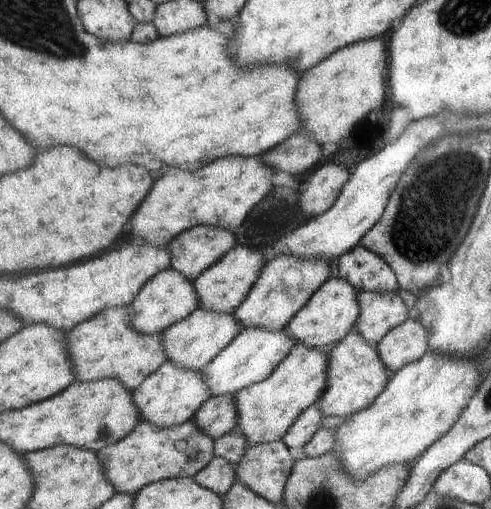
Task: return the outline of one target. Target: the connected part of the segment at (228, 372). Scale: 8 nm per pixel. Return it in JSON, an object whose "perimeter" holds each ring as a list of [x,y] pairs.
{"perimeter":[[[246,327],[242,334],[225,349],[205,369],[209,376],[209,384],[213,388],[213,395],[238,393],[251,385],[267,380],[276,367],[290,354],[296,345],[296,340],[290,338],[286,332],[272,332],[259,327]]]}

